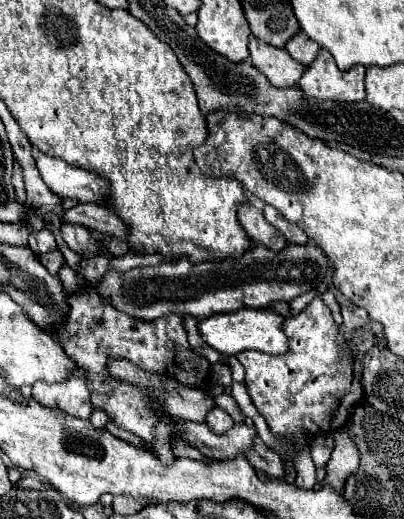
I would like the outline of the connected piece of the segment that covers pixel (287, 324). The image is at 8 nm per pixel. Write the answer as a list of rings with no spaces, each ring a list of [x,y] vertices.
[[[317,296],[309,306],[305,306],[299,314],[287,318],[283,322],[283,332],[287,332],[291,340],[291,348],[287,356],[267,356],[261,352],[241,352],[237,360],[245,366],[245,386],[247,392],[259,410],[259,414],[267,420],[269,428],[277,436],[295,434],[299,444],[305,436],[317,432],[333,432],[347,425],[347,419],[353,411],[353,404],[361,400],[361,358],[373,346],[375,334],[367,334],[359,350],[351,350],[347,344],[343,350],[337,346],[337,332],[341,330],[351,340],[351,332],[365,322],[351,310],[341,308],[343,324],[337,326],[331,318],[331,310],[325,306],[321,296]]]

